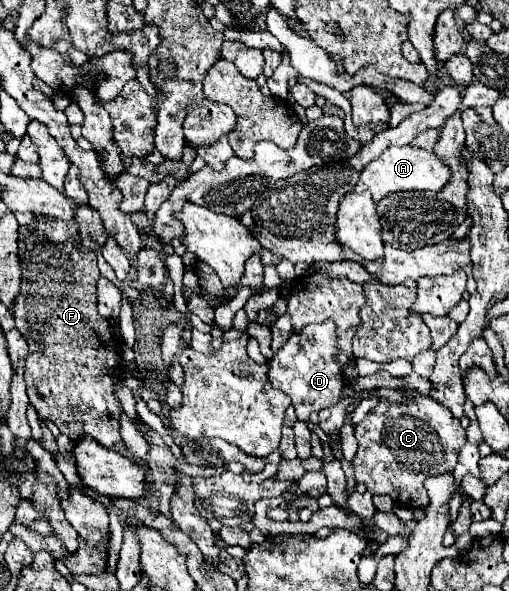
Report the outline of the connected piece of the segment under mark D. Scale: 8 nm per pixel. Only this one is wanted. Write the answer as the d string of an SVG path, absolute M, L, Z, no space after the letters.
M325 320L321 324L307 324L301 332L291 334L285 346L269 360L269 380L285 392L297 412L301 422L309 420L311 412L335 406L343 392L343 372L337 364L337 344L335 344L335 322Z

